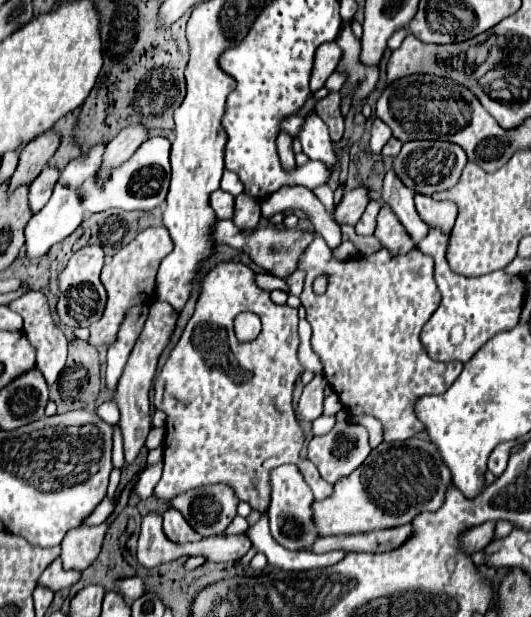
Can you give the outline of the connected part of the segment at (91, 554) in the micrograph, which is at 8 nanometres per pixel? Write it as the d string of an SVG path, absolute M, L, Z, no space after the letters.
M107 522L101 526L79 526L67 532L61 542L61 560L65 570L85 570L99 554Z

